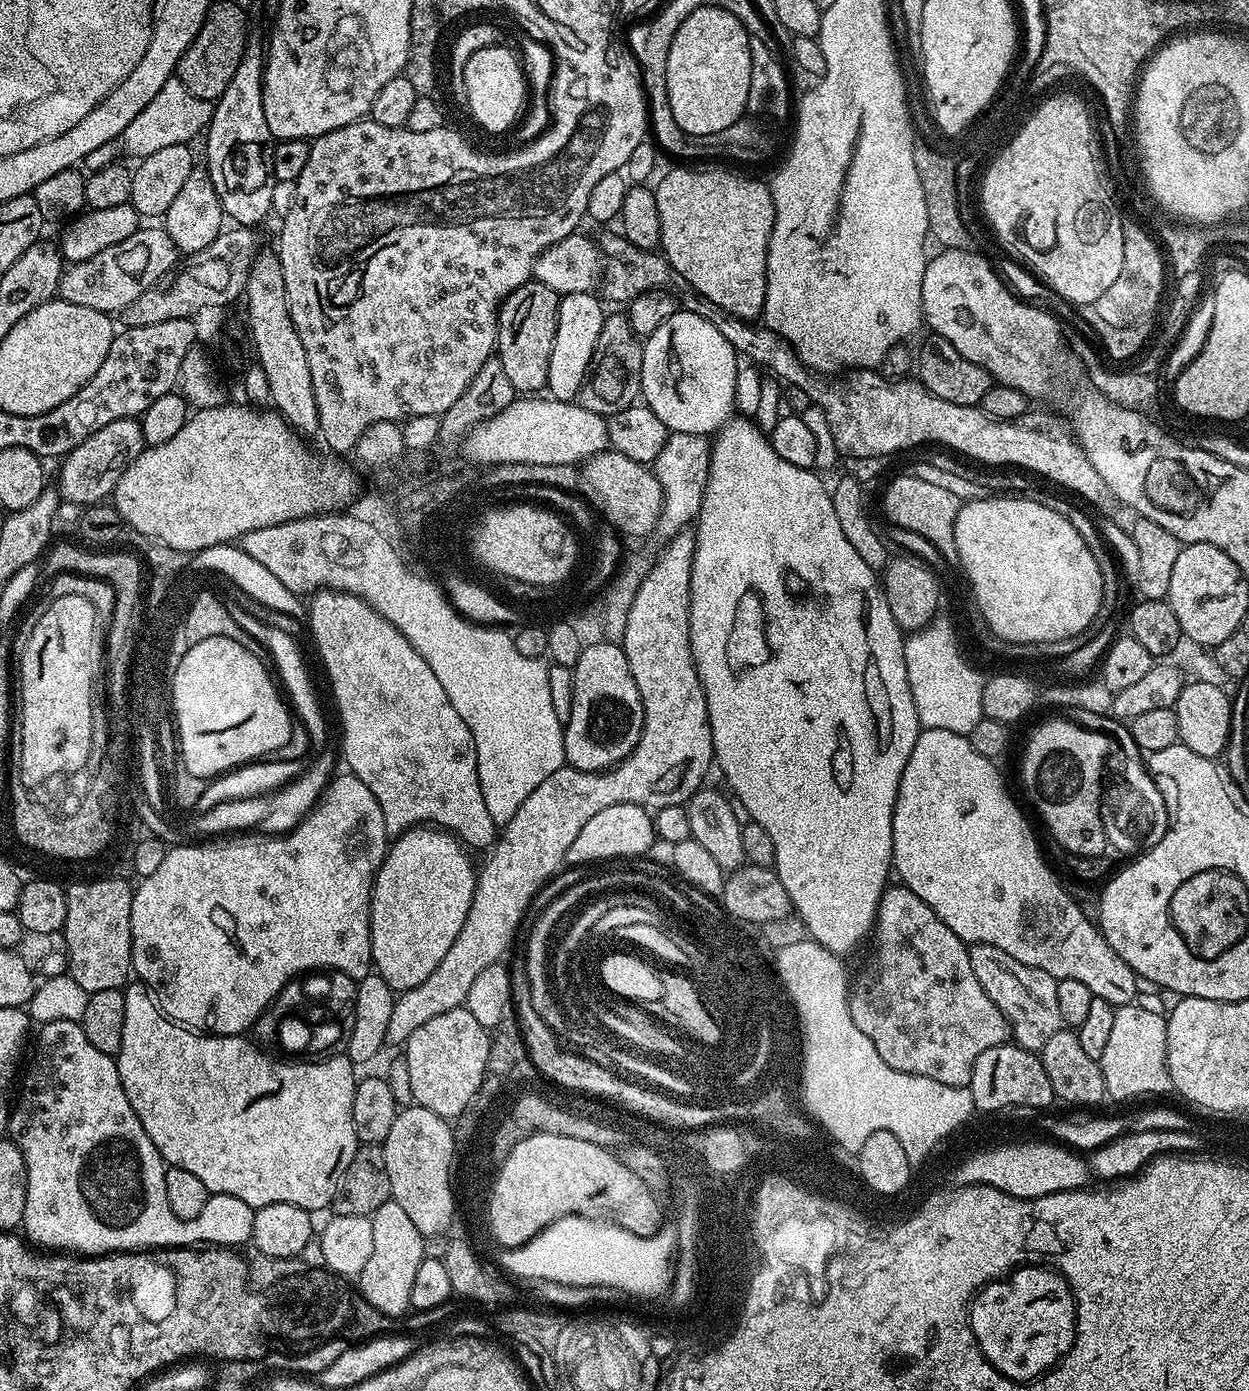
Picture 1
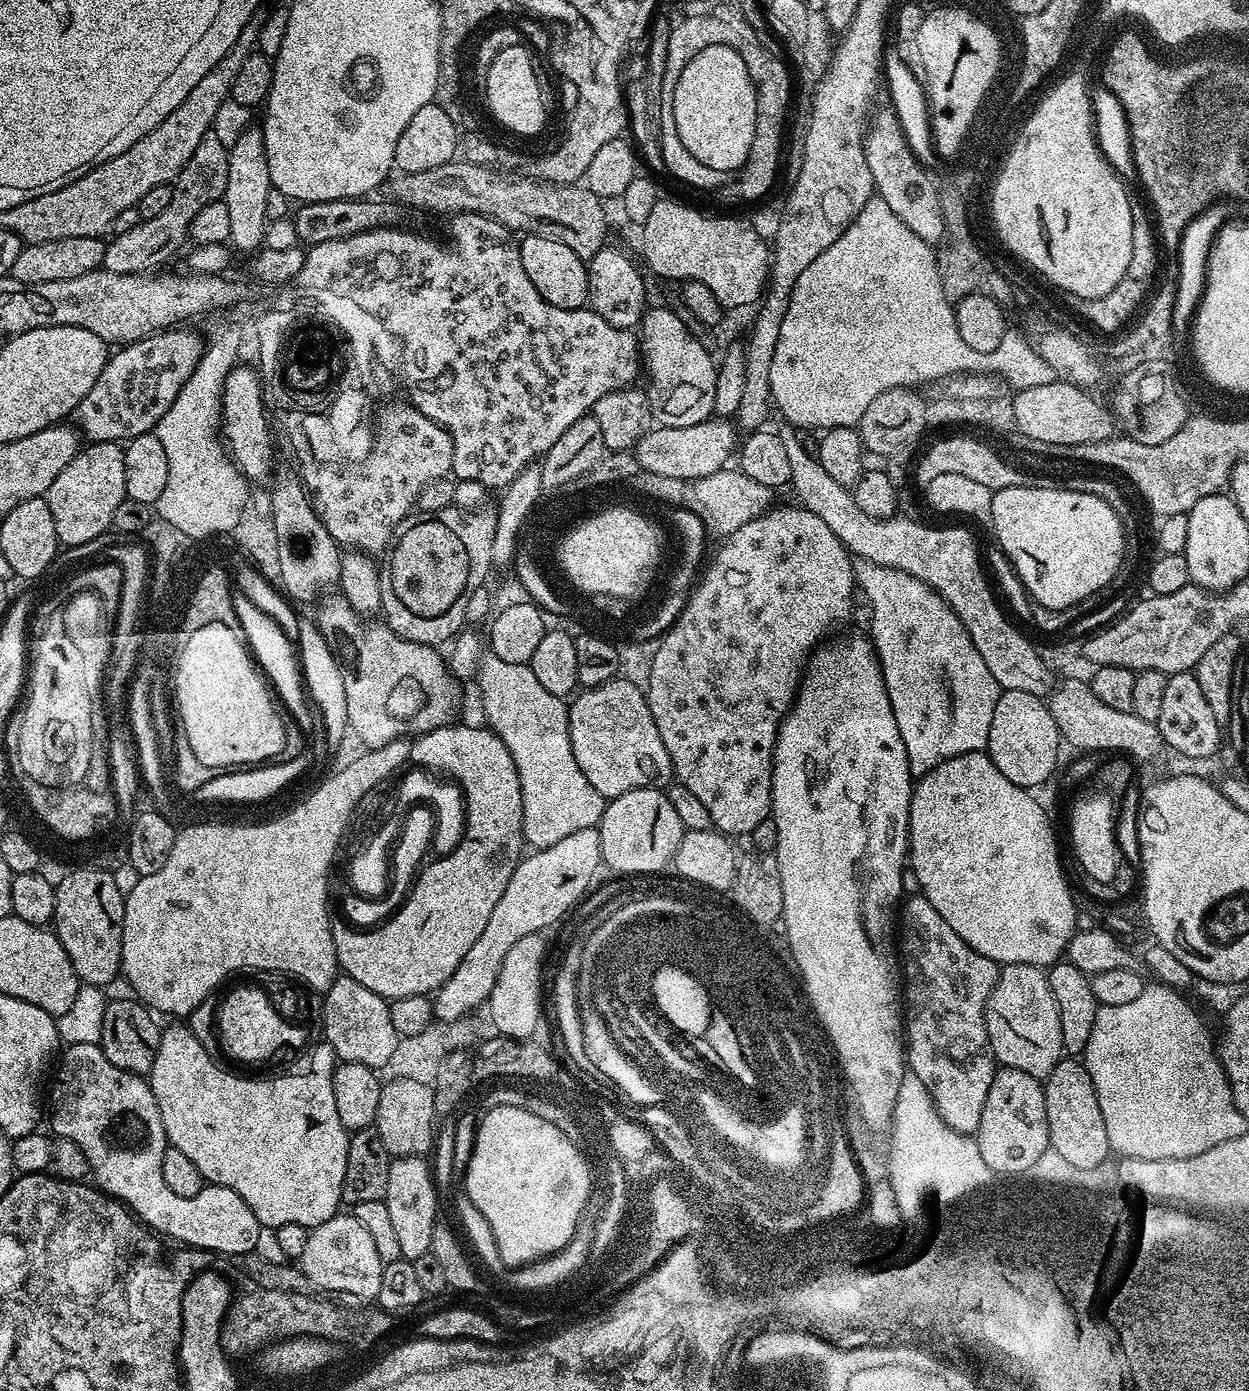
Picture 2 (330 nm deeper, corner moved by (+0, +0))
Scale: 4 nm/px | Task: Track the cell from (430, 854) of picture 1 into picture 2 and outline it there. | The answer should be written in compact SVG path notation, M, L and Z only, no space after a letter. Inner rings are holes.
M487 726L456 727L436 728L433 732L417 735L412 740L410 761L417 769L427 770L429 773L437 772L436 774L441 777L451 775L450 782L458 785L455 796L460 800L468 800L472 816L468 816L466 825L468 840L464 840L464 848L460 848L456 856L448 856L444 864L436 864L436 868L432 868L432 872L428 872L428 876L420 880L420 888L416 888L412 900L408 900L408 908L404 910L406 936L398 938L400 940L398 950L396 946L390 946L390 950L384 952L380 946L372 946L370 942L364 942L360 938L346 938L346 936L342 938L342 942L334 944L340 972L355 980L363 980L366 990L374 990L374 994L389 1002L439 992L440 987L450 978L450 974L458 970L462 958L466 958L466 954L470 951L470 946L478 942L482 930L486 930L486 922L494 911L494 906L498 906L498 898L502 898L506 882L510 882L514 870L520 865L522 853L525 851L523 848L526 848L522 790L510 750L506 750L502 738Z

